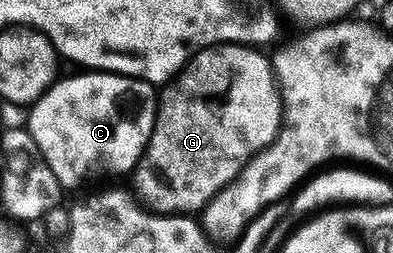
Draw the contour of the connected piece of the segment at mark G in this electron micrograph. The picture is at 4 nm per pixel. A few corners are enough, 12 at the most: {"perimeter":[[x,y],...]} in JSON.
{"perimeter":[[195,52],[159,89],[130,176],[199,213],[279,134],[272,61]]}

